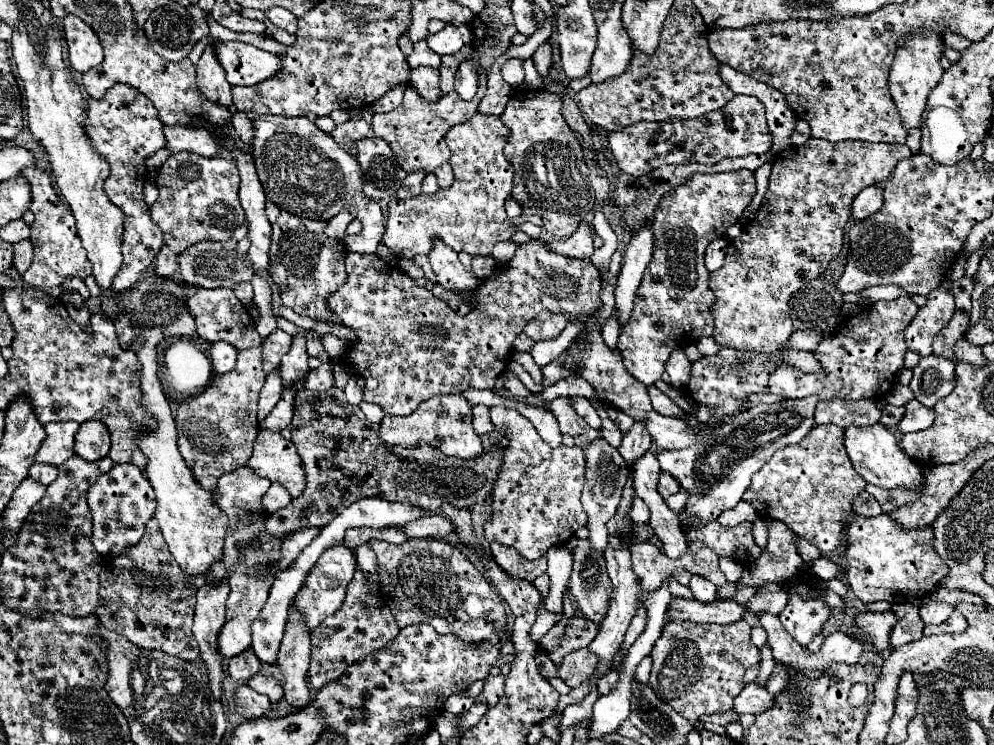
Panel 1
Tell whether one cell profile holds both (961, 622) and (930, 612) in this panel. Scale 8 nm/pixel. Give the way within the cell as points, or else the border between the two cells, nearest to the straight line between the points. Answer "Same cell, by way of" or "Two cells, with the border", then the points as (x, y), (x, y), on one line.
Two cells, with the border (924, 626), (935, 626), (944, 623), (949, 618), (949, 615), (951, 615), (952, 609)

